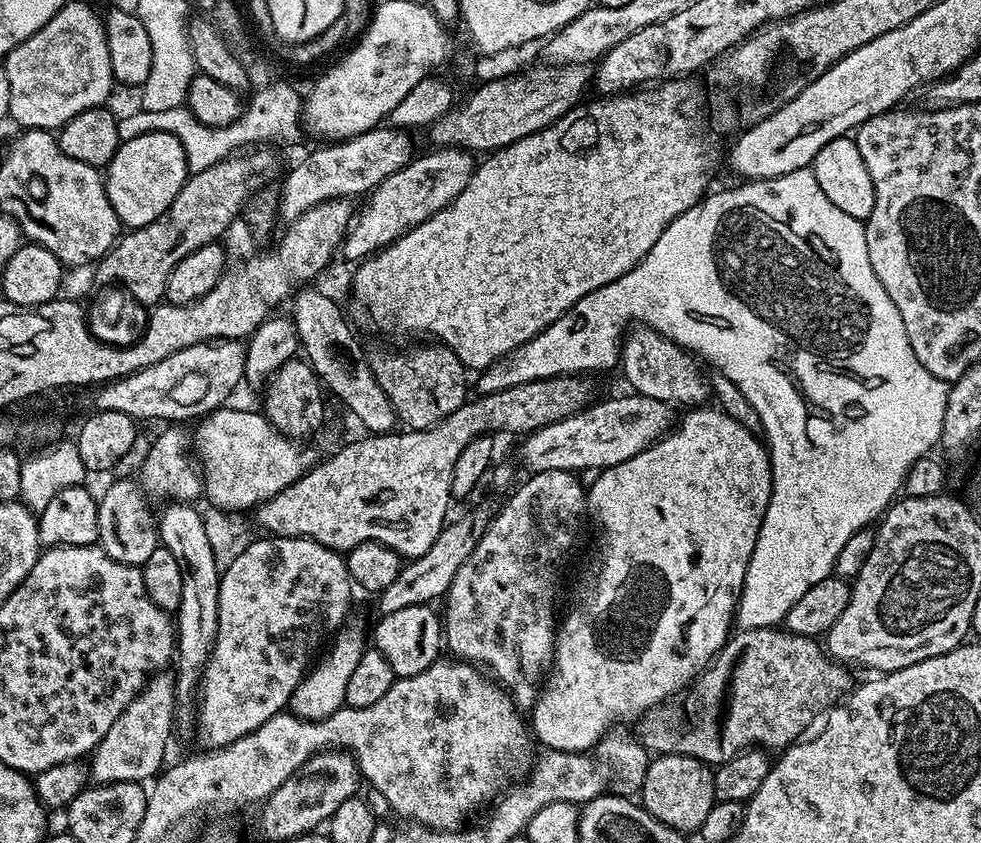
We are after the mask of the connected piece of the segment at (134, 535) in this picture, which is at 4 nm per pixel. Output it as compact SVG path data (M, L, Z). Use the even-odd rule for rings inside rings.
M116 478L113 484L98 496L98 541L102 550L126 566L140 568L154 554L158 546L158 524L154 512L148 509L149 501L139 483L132 478Z

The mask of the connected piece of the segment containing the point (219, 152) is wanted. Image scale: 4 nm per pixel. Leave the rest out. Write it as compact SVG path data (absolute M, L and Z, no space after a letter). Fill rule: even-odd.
M278 78L265 87L257 89L252 95L254 96L250 104L247 103L240 116L224 129L206 126L185 105L181 105L172 110L157 112L138 108L126 116L121 115L118 118L118 136L121 143L124 143L131 138L141 137L142 134L156 132L174 134L182 144L190 174L202 173L210 166L216 165L218 161L227 159L232 153L255 144L298 145L302 140L302 134L304 135L302 94L300 96L290 83Z

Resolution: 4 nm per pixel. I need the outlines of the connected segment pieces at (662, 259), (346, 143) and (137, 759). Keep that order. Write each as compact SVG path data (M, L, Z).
M811 167L794 170L790 174L782 174L769 180L740 182L737 188L714 192L705 195L700 203L686 210L686 214L674 218L674 222L666 226L662 238L654 242L650 254L646 254L646 258L642 258L642 262L638 262L634 270L586 294L586 298L574 302L570 310L566 310L553 324L546 326L546 330L538 333L533 340L526 342L521 348L515 348L507 358L497 360L489 368L483 369L477 375L480 377L477 378L476 384L474 380L474 388L479 395L489 396L501 392L504 388L535 380L592 374L588 372L600 372L603 368L615 369L621 363L621 343L626 335L626 329L633 322L660 332L685 352L695 354L705 365L713 364L711 367L730 378L730 382L734 382L734 386L738 386L738 390L746 394L750 406L754 406L760 419L763 439L772 458L770 502L766 506L766 514L758 530L758 542L748 563L734 620L741 629L775 628L783 621L790 606L794 606L794 602L798 602L798 598L802 598L802 594L806 594L810 586L822 582L822 578L833 575L842 546L846 546L846 542L855 532L869 527L883 517L893 501L901 495L904 480L916 460L927 457L932 452L931 448L935 449L939 445L950 384L949 381L940 380L934 374L930 374L930 370L926 370L926 366L918 362L910 346L910 338L906 338L902 314L898 314L898 306L890 302L890 294L886 294L882 282L878 282L878 274L874 274L874 266L870 266L870 250L866 250L864 224L850 218L850 214L845 214L843 210L838 210L838 206L834 206L834 202L830 202L830 198L822 194L822 186L818 186L818 178L814 178Z
M377 126L349 140L328 142L316 148L301 164L296 164L283 177L278 216L281 221L296 220L306 210L327 200L363 197L377 188L390 174L402 170L413 159L412 140L407 131L395 126Z
M171 671L156 673L134 702L106 730L106 738L90 756L90 776L96 784L130 782L140 784L151 781L165 767L164 755L168 752L168 739L174 736L176 718L176 677Z

